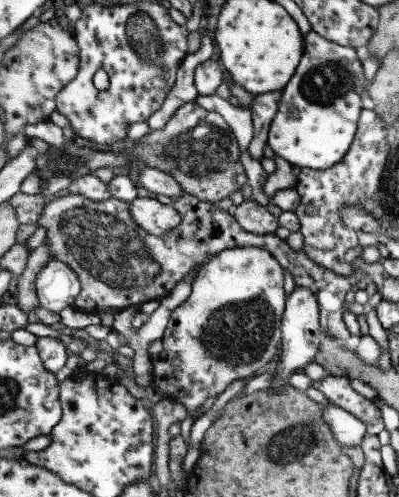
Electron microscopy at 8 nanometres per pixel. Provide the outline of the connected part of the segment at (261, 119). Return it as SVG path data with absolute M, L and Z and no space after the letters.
M283 90L265 92L253 97L251 104L253 117L253 138L248 145L248 154L256 160L263 157L263 149L266 147L270 123L277 113L279 100Z

